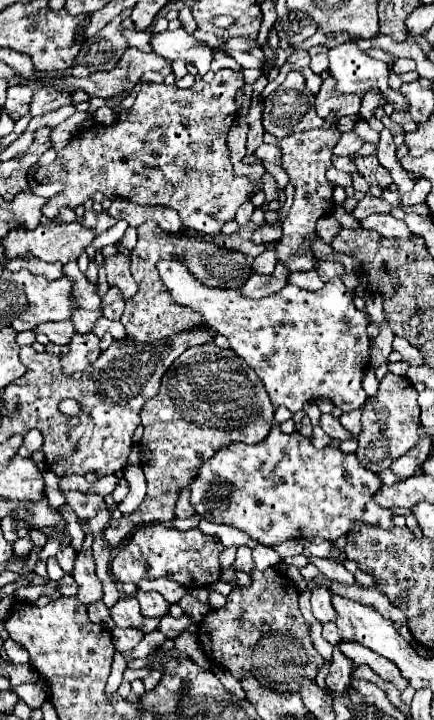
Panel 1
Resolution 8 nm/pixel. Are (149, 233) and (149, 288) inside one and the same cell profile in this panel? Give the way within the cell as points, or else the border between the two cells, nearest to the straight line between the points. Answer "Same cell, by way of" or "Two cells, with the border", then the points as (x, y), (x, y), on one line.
Same cell, by way of (150, 263)

